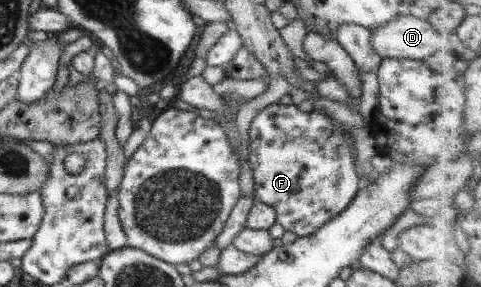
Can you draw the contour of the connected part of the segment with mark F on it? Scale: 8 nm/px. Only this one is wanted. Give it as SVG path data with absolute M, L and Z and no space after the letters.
M271 102L254 116L249 126L247 161L253 172L254 200L271 206L275 212L276 224L280 224L284 231L293 232L297 237L312 234L318 227L324 226L350 205L358 193L359 176L355 170L352 147L333 124L334 120L324 111L302 112L292 103L282 105Z

